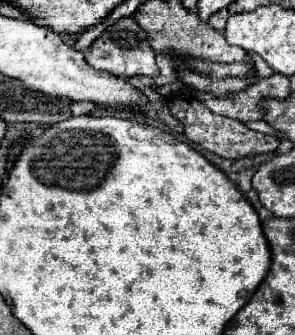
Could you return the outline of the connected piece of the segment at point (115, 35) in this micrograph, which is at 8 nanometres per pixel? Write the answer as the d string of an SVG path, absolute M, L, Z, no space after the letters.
M123 17L115 25L109 25L99 39L89 47L85 53L85 59L89 65L93 65L99 71L107 71L111 75L119 77L135 77L135 75L149 75L159 77L159 67L155 63L155 51L149 45L147 33L135 25L133 17Z

